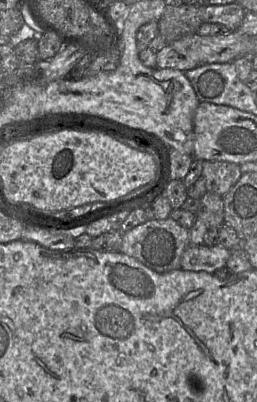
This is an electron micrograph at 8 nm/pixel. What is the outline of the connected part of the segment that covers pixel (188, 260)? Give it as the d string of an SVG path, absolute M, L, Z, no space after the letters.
M203 244L189 245L183 253L180 269L213 274L226 267L230 255L230 250L218 245L213 247Z

